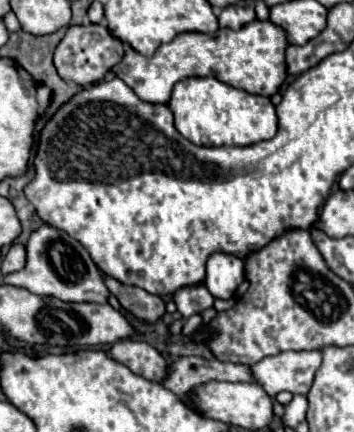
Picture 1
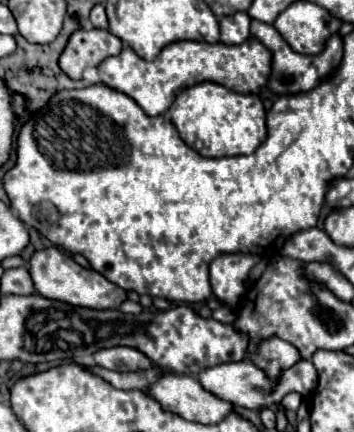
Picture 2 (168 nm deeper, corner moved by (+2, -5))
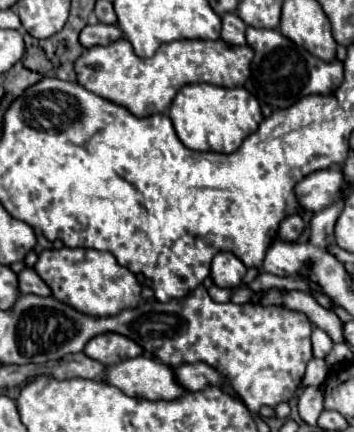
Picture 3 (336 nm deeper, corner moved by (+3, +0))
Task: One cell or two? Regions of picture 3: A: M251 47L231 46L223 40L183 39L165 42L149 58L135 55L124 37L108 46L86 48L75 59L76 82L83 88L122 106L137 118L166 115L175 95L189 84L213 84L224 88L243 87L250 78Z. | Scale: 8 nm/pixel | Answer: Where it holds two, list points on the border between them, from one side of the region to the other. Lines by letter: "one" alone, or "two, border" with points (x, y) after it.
A: one

